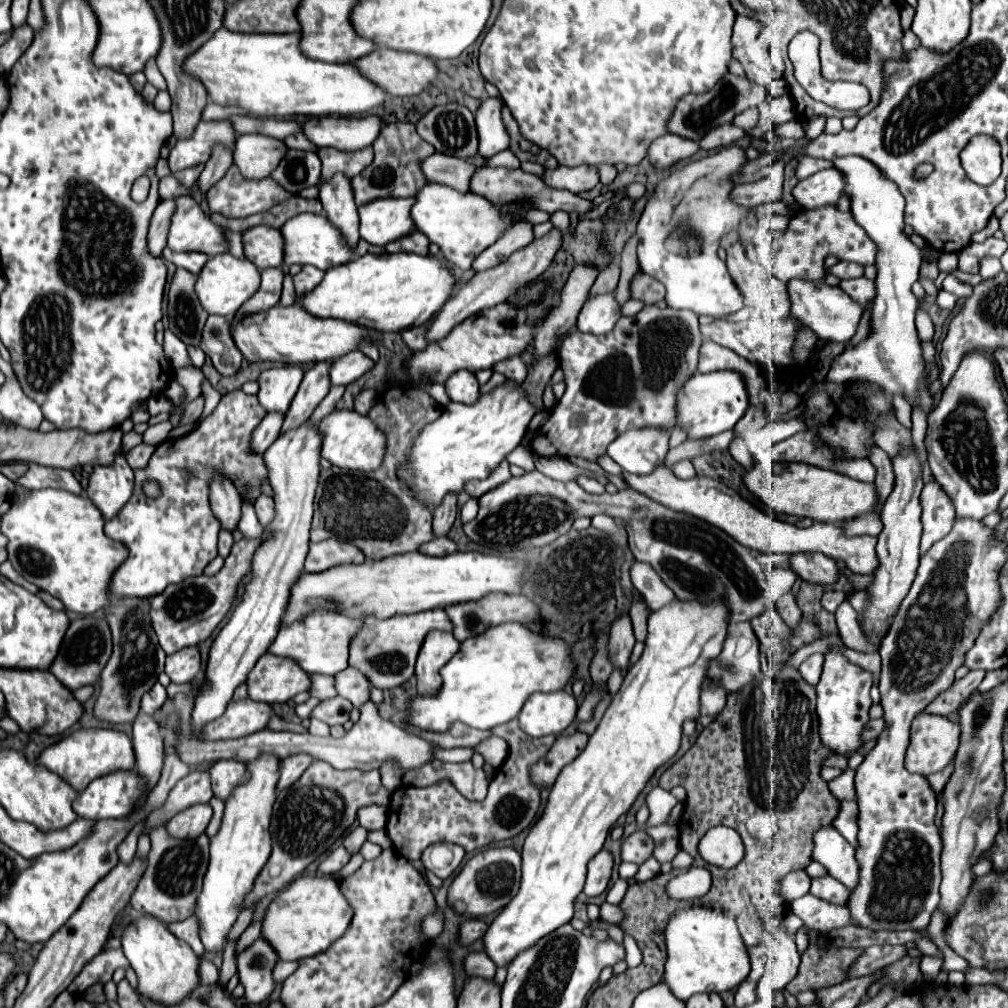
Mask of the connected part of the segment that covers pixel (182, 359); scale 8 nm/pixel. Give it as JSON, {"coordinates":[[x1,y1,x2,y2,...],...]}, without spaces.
{"coordinates":[[165,329,163,349,165,349,165,355,169,357,169,361,171,361,171,365,173,365,175,369,191,365,191,363,187,361,187,347,185,347,185,343,183,343,179,337,175,337,169,329]]}

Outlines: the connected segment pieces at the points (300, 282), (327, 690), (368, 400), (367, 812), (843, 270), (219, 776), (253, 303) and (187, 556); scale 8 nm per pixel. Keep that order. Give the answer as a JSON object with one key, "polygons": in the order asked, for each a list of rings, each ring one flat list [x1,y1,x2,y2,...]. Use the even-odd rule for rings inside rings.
{"polygons":[[[303,265,301,271,293,277,293,283,295,283,295,293,297,297,303,297,305,293,311,293,323,279,323,271,311,267,311,265]],[[313,673,309,679,311,679,309,695,317,697,317,699,331,699,331,697,337,695,331,677,327,677,327,675,315,675,315,673]],[[365,389,355,397,355,411,361,415,367,415,367,411,371,409,371,405,375,403,375,391,373,389]],[[365,805,357,811,359,825,367,831,385,829,388,817,388,808,381,805]],[[839,261,837,265,829,267,827,273,833,273,839,279,853,279,853,277,861,277,863,275,863,265,849,263,849,261]],[[223,759,221,763,215,763,211,769,211,783,213,783,213,795,221,801,227,801,235,787,249,781,249,771,243,763]],[[265,269,261,271,261,287,259,291,243,303,243,307,237,311,237,317,247,317,259,311,267,311,279,303,281,297,281,283,283,283,283,271,281,269]],[[231,391,221,397,215,411,195,431,179,439,163,441,157,445,149,465,145,469,135,469,135,491,131,501,121,513,105,523,105,535,129,549,129,557,109,581,109,595,113,599,147,599,159,595,173,583,201,575,217,557,219,519,209,507,207,481,211,473,219,471,231,477,241,493,247,481,251,481,251,493,247,493,251,501,259,495,259,485,267,479,263,477,263,459,259,457,259,461,251,465,247,445,251,441,251,429,255,429,263,417,265,413,259,409,255,395],[147,481,155,481,161,487,159,497,147,497,143,493]]]}

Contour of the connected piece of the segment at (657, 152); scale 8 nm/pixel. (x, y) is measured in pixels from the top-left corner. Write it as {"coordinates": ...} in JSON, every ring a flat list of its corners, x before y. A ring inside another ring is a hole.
{"coordinates":[[667,133,667,135,657,137,649,145,647,157,649,157,649,161,651,161,653,167,667,169,667,167,671,167,677,161,691,157,697,149,699,149,699,145,695,141,687,141,685,137]]}

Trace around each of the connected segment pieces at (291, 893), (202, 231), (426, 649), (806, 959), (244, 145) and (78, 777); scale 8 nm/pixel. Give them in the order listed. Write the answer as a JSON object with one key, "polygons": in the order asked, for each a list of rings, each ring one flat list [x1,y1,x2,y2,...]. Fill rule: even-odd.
{"polygons":[[[297,877,281,895,269,905,263,919,263,937,279,949,281,961,299,961,327,951,341,939,353,919,353,909,333,877]],[[179,197,167,245,175,251,201,251,209,257,227,253,225,229,215,225,193,197]],[[451,631,427,633,415,667,419,693,435,693,435,689,441,685,439,669,459,651,459,647,461,643,453,637]],[[809,945,809,949,801,955,799,973,785,987,791,995,811,989,817,991,821,987,831,987,849,979,849,967,861,957,863,949,819,949]],[[259,133,239,135,233,149,233,163,245,179,265,179,283,159,285,151,287,147,279,139]],[[79,729,59,743,47,747,39,755,39,763,55,773,59,773,75,791,83,791,93,779,115,773,131,771,135,767,135,755,131,739,123,731,115,729]]]}

